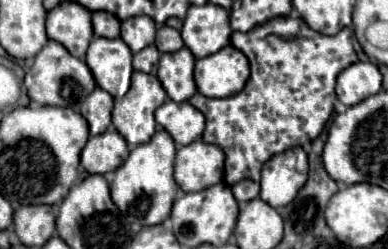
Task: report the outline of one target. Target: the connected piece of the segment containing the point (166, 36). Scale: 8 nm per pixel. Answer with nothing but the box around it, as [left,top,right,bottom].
[155,26,183,52]

